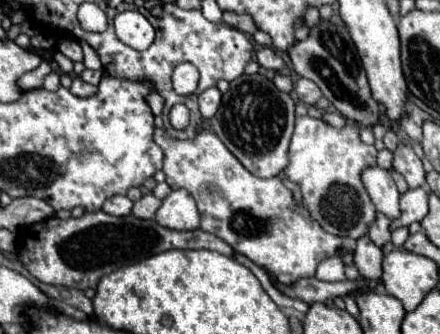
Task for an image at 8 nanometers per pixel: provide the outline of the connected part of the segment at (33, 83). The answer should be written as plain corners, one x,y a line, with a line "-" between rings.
41,62
41,66
33,72
27,72
23,74
19,80
17,80
17,86
21,90
35,90
35,88
41,88
43,86
43,78
51,72
51,66
49,62

